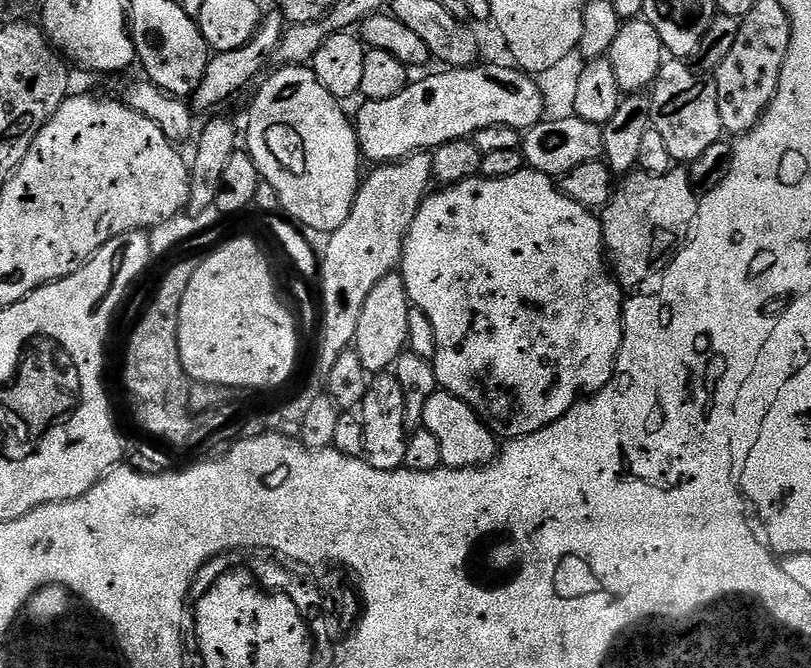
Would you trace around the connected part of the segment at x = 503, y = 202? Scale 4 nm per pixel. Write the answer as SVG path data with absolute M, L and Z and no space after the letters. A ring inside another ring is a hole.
M527 166L521 172L515 172L506 178L490 180L486 176L478 175L436 191L440 192L433 191L425 195L420 204L418 214L404 239L404 252L398 265L411 307L422 310L426 318L430 318L430 324L434 326L435 383L441 389L464 400L497 437L529 436L562 418L580 399L601 392L612 379L616 356L620 352L624 337L626 296L606 263L601 221L593 209L578 206L574 198L570 198L559 188L553 177L533 172Z

